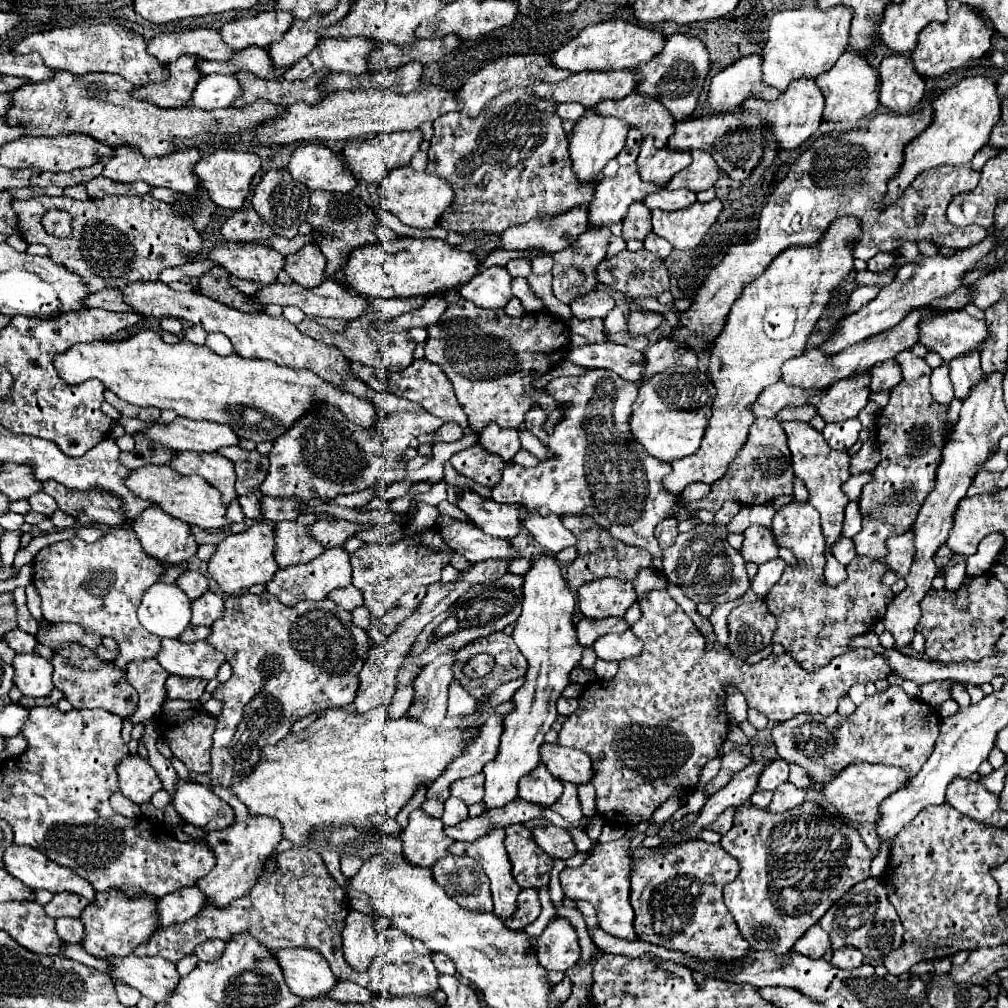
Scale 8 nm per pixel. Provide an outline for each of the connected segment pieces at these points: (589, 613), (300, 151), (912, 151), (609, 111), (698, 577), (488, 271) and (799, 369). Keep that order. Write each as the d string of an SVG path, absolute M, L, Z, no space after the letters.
M601 578L579 588L579 610L587 618L609 618L625 616L635 604L637 594L631 582L619 582L617 578Z
M321 144L299 146L291 154L289 172L309 190L349 194L349 190L357 186L351 170L345 170L345 162Z
M971 76L961 80L959 84L947 88L935 102L935 116L931 126L915 138L913 142L907 144L905 148L905 162L901 166L901 172L897 178L889 182L889 192L887 192L887 202L893 202L903 194L903 190L925 170L937 168L943 164L969 164L971 158L989 142L991 128L995 122L999 122L1001 114L1001 98L997 94L997 82L993 78L985 76Z
M631 92L623 100L603 100L593 110L599 116L615 116L627 120L633 128L639 128L643 136L653 134L659 148L667 144L675 126L675 118L671 118L669 110L661 102L639 92Z
M699 526L687 534L679 534L677 542L663 550L663 574L693 602L725 604L741 598L751 586L741 554L727 542L727 530L717 528L715 532L711 526Z
M491 266L479 272L469 284L459 288L459 294L481 308L505 308L513 298L511 274L503 266Z
M915 310L911 314L907 314L907 318L903 318L903 322L899 322L897 326L893 326L891 330L887 332L881 332L877 336L871 336L831 358L827 358L821 350L815 350L815 348L809 348L803 356L799 358L791 358L783 364L783 382L789 384L789 386L803 386L803 388L813 388L813 386L827 386L827 384L833 384L837 380L843 380L855 372L865 372L867 368L871 368L873 364L877 362L883 362L883 360L891 360L895 358L899 352L903 350L911 350L911 346L915 346L919 342L919 322L925 318L925 312L921 310Z

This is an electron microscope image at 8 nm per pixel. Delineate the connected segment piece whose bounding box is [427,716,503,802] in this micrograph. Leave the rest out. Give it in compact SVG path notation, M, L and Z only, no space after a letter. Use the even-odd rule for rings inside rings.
M491 716L487 724L481 728L479 736L465 748L463 756L453 760L451 766L447 766L447 770L433 784L429 784L427 798L445 802L449 798L449 788L455 780L479 774L483 766L497 756L501 732L503 732L503 718Z

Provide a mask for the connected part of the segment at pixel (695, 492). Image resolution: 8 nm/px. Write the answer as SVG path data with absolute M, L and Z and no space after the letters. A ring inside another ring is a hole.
M689 484L689 486L685 488L685 492L683 492L681 498L683 498L685 502L695 502L695 500L705 498L709 492L711 492L711 486L709 486L709 484Z

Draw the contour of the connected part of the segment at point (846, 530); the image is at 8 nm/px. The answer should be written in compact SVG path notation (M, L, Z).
M851 502L851 504L847 504L847 508L845 508L845 520L843 520L843 536L847 536L847 538L853 538L859 530L861 530L861 514L859 514L859 506L857 506L857 502Z

